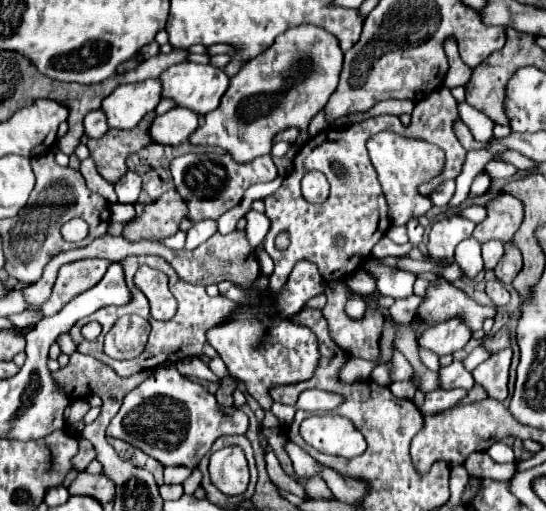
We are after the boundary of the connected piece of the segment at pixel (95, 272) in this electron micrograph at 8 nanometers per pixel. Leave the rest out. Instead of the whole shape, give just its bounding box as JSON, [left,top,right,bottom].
[30,259,110,317]

